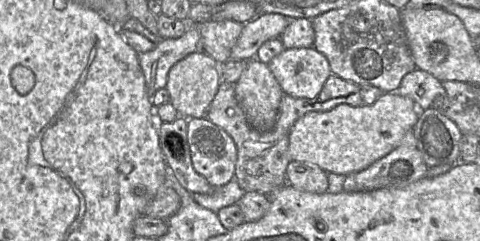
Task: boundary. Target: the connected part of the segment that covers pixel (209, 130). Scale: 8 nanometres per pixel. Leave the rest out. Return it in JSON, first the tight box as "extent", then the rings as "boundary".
{"extent":[187,117,237,187],"boundary":[[[207,117],[188,118],[187,138],[192,164],[212,187],[221,187],[235,177],[237,147],[231,136]]]}

